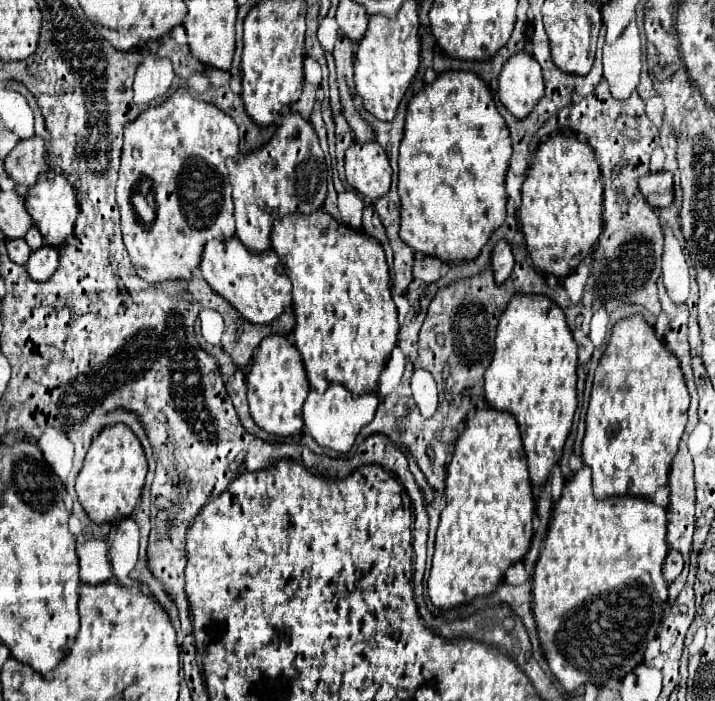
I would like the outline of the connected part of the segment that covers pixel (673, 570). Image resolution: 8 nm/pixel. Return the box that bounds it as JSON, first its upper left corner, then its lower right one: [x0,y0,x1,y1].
[663,548,683,582]

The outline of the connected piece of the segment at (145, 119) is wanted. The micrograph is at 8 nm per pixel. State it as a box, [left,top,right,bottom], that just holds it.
[117,88,239,286]

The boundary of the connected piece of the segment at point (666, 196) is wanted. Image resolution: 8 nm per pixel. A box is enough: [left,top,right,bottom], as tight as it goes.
[639,172,673,208]

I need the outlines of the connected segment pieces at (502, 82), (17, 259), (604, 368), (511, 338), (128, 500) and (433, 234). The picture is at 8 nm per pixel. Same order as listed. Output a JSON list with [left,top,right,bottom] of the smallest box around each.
[[499,54,545,120],[7,240,31,264],[583,314,689,500],[485,294,577,488],[75,424,147,526],[399,72,511,262]]

